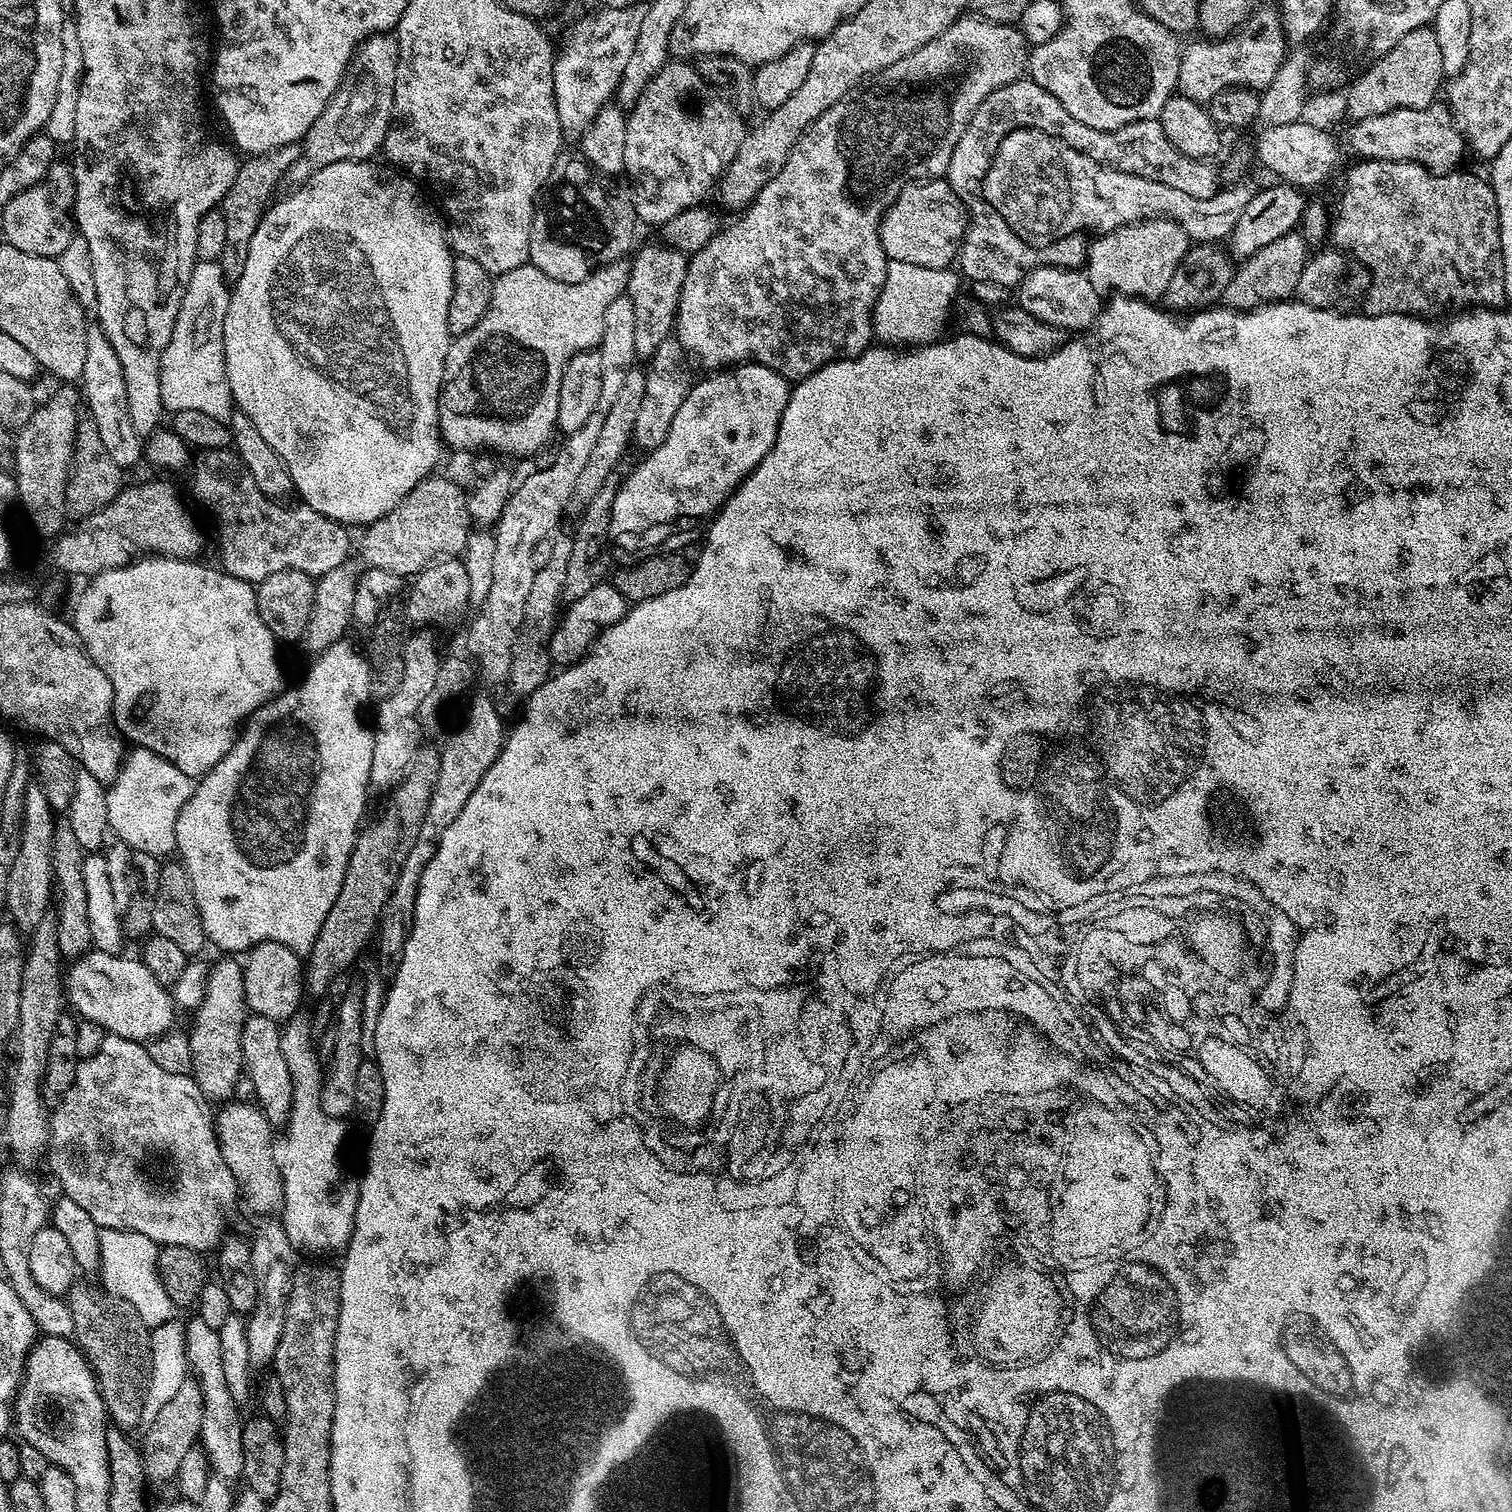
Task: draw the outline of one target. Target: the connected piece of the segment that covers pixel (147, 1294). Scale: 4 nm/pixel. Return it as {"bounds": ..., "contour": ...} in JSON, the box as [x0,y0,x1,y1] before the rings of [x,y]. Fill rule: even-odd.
{"bounds":[99,1228,175,1329],"contour":[[[117,1228],[101,1229],[99,1236],[101,1285],[109,1295],[122,1298],[134,1306],[135,1313],[144,1325],[154,1329],[173,1319],[175,1304],[162,1286],[157,1272],[159,1247],[152,1239],[137,1231],[120,1231]]]}

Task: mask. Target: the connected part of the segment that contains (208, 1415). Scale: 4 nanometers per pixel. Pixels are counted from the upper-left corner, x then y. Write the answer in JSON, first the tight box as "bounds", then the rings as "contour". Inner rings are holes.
{"bounds":[184,1318,243,1482],"contour":[[[197,1318],[187,1321],[184,1333],[186,1334],[186,1358],[191,1375],[200,1383],[204,1405],[202,1406],[202,1422],[199,1443],[211,1463],[211,1469],[217,1477],[234,1482],[243,1477],[243,1448],[240,1418],[241,1410],[237,1402],[230,1396],[226,1386],[225,1373],[222,1371],[221,1347],[218,1331],[206,1326]]]}

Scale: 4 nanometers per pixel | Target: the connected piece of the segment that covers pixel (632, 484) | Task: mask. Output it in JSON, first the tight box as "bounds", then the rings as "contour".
{"bounds":[612,362,790,544],"contour":[[[751,362],[718,370],[707,376],[710,377],[702,381],[699,379],[696,383],[693,383],[688,397],[682,402],[682,406],[678,406],[678,414],[674,414],[670,434],[666,434],[666,442],[662,442],[662,446],[658,446],[653,452],[647,453],[643,457],[644,461],[628,477],[625,475],[621,479],[620,489],[616,491],[616,497],[612,503],[612,530],[617,537],[619,535],[625,536],[630,543],[636,544],[643,538],[644,532],[653,532],[656,536],[680,536],[683,532],[694,531],[696,528],[695,520],[711,521],[712,517],[720,511],[720,507],[731,498],[733,492],[736,491],[736,487],[756,469],[758,462],[762,462],[762,458],[766,458],[766,454],[774,446],[778,426],[780,425],[780,415],[786,410],[790,381],[782,374],[770,370],[770,366],[762,366]]]}

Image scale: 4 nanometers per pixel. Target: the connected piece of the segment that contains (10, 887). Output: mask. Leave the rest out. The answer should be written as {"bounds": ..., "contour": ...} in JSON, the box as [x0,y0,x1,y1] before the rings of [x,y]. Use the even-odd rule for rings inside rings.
{"bounds":[6,782,57,934],"contour":[[[33,782],[26,790],[26,806],[24,807],[24,817],[22,818],[22,846],[18,846],[18,858],[14,861],[14,866],[10,866],[10,874],[6,882],[6,912],[10,914],[11,923],[15,924],[21,933],[30,934],[42,922],[42,918],[49,915],[50,905],[54,900],[54,877],[52,875],[52,843],[54,842],[54,830],[56,829],[57,817],[52,817],[53,801],[42,794],[40,785]]]}

